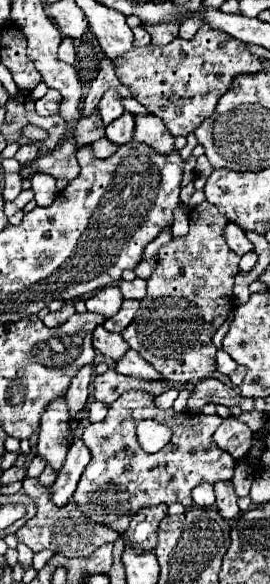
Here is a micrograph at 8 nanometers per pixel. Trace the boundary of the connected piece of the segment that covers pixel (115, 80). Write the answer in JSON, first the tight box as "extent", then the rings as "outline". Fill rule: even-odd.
{"extent":[83,55,132,111],"outline":[[[105,55],[101,59],[101,69],[99,69],[99,75],[91,81],[91,89],[83,101],[83,107],[85,111],[95,111],[97,109],[97,103],[101,99],[101,95],[105,93],[105,89],[109,87],[115,87],[115,90],[121,95],[121,97],[132,97],[129,88],[121,85],[117,73],[115,73],[115,67],[113,67],[113,61]]]}

